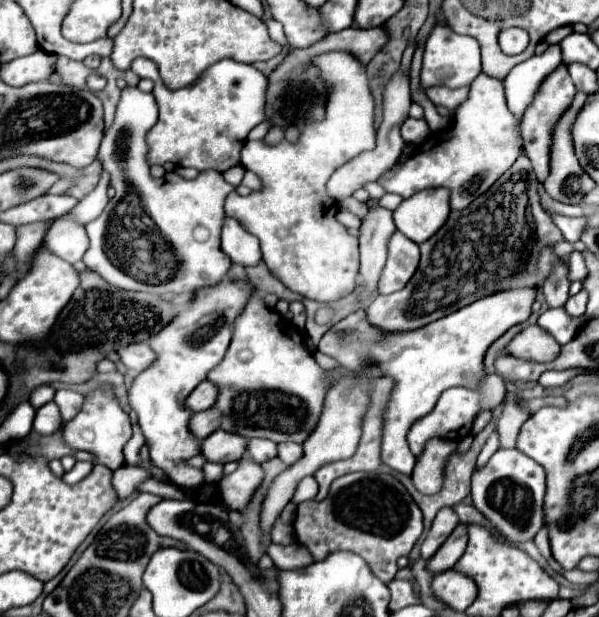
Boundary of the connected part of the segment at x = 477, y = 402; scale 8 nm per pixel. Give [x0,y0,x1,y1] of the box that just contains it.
[407,373,505,455]

